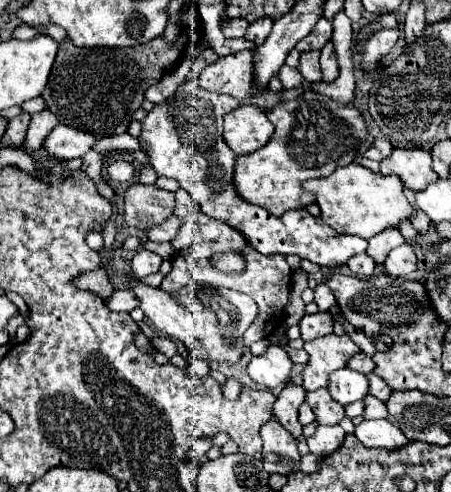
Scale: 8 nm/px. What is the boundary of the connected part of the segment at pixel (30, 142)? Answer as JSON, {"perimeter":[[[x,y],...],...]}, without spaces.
{"perimeter":[[[42,111],[42,113],[32,115],[30,127],[28,127],[28,135],[26,135],[24,143],[22,143],[22,151],[32,155],[36,149],[40,149],[44,137],[54,129],[56,123],[58,123],[58,119],[50,111]]]}

